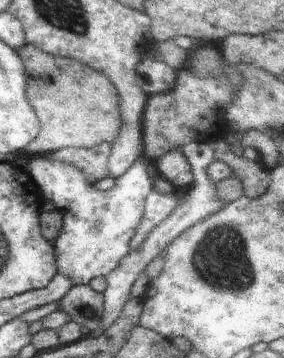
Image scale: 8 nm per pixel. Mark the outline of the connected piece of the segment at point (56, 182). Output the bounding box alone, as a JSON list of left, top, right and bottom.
[30,156,153,285]

